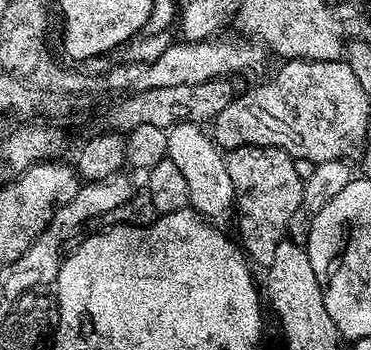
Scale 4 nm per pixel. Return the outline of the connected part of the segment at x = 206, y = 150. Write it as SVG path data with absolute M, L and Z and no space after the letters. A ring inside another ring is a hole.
M178 123L167 130L168 149L166 158L180 169L184 182L188 185L190 207L203 217L222 215L234 207L232 177L228 177L226 160L211 132L205 126L196 123Z

